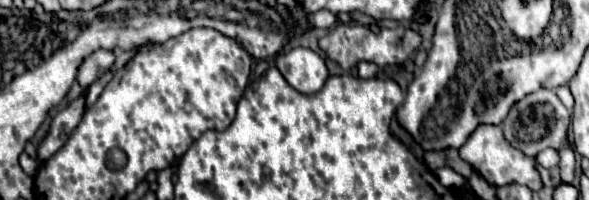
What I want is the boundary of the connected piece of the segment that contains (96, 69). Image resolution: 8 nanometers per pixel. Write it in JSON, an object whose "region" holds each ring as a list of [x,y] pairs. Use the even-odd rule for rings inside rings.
{"region":[[[96,50],[88,58],[84,58],[82,66],[78,68],[78,84],[80,84],[80,88],[86,90],[100,76],[104,76],[112,68],[114,60],[116,60],[116,56],[110,50]]]}

